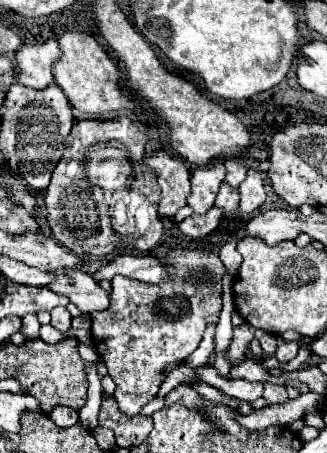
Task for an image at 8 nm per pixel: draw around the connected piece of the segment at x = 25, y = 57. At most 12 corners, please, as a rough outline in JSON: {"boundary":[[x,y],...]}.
{"boundary":[[54,39],[22,45],[16,81],[32,89],[54,83],[52,61],[60,57]]}

